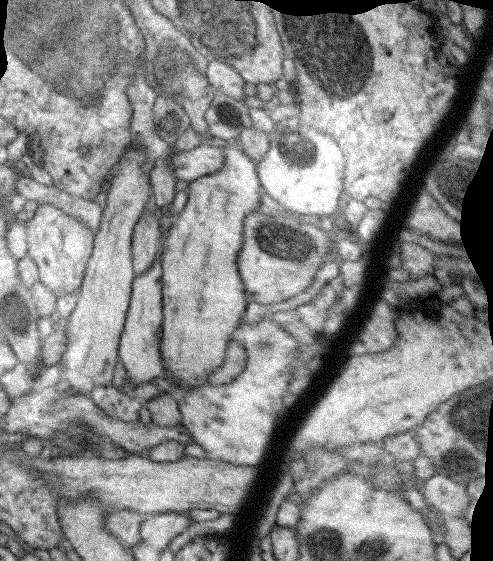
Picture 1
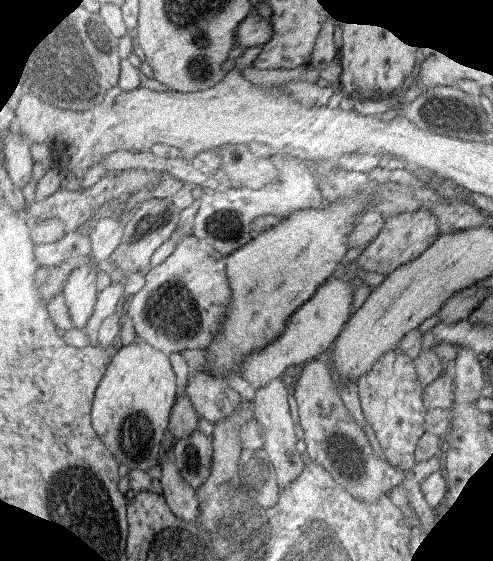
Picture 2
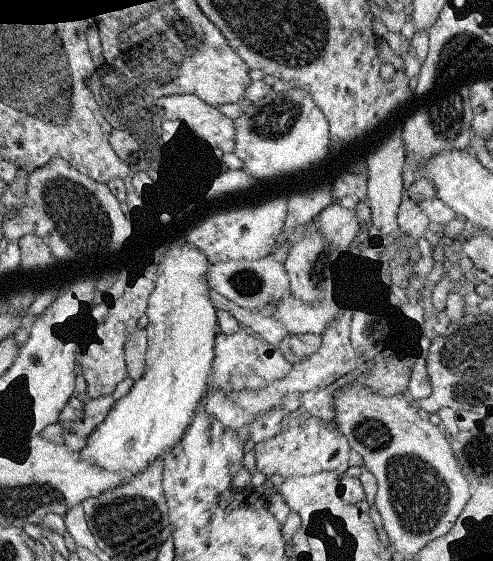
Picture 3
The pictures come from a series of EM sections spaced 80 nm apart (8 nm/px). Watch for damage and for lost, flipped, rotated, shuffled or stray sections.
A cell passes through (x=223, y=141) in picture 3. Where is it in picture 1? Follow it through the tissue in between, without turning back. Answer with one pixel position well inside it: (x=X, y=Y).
(x=226, y=80)

